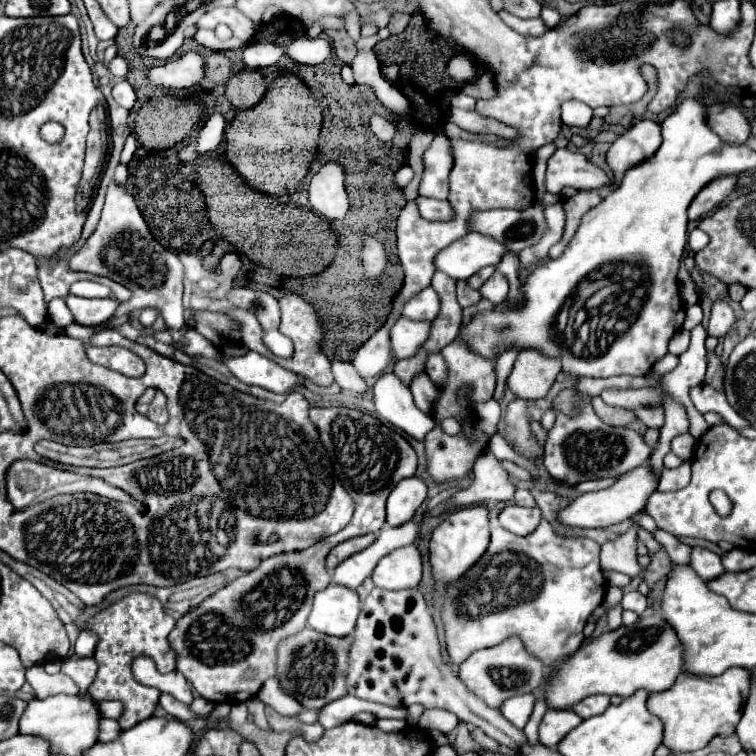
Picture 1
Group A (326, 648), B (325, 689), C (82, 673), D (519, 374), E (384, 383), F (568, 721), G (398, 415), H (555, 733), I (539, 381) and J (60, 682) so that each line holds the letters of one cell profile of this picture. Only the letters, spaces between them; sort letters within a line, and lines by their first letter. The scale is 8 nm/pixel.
A B
C
D I
E G
F H
J

